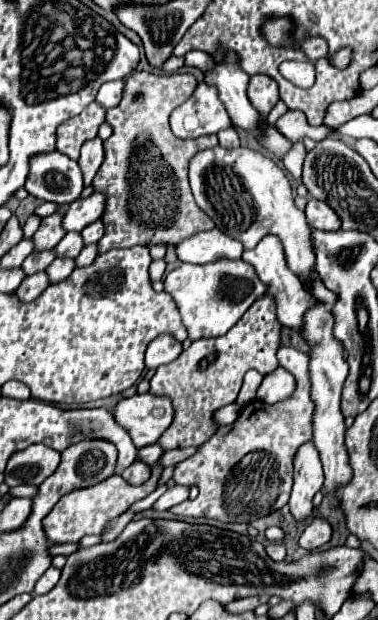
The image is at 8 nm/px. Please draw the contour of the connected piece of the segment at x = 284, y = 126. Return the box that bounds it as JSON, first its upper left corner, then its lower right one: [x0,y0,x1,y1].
[275,110,331,142]

